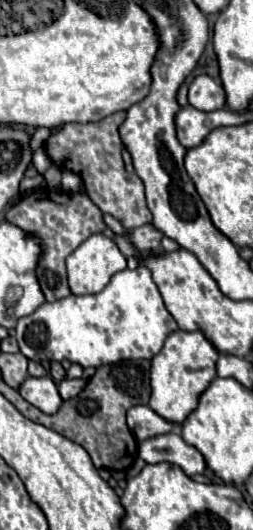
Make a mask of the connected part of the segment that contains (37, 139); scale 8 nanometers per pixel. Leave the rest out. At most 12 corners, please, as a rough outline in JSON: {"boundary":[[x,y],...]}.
{"boundary":[[61,127],[36,128],[31,136],[32,153],[37,151],[46,139]]}

